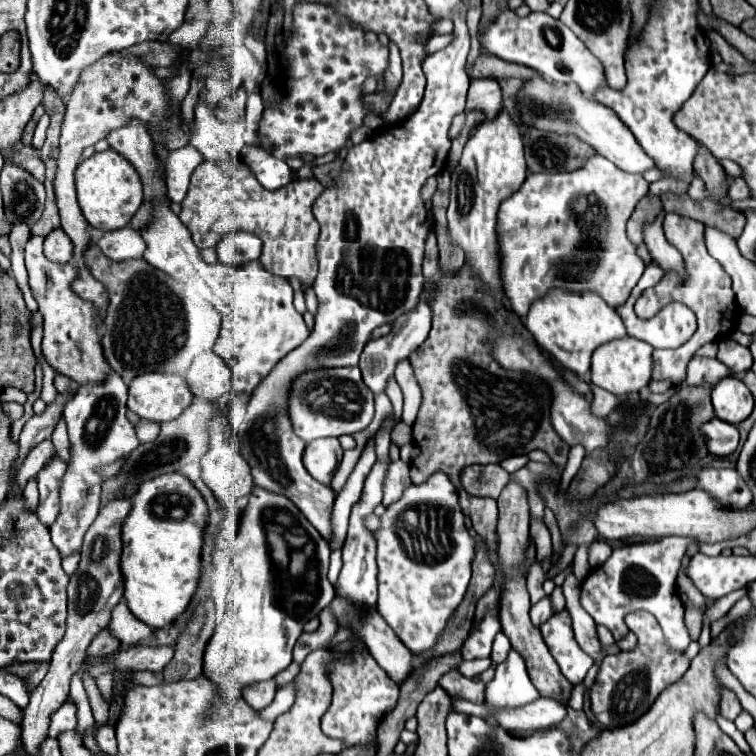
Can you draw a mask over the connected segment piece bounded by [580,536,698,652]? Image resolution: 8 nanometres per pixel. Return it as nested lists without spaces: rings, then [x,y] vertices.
[[[668,536],[658,542],[642,544],[624,544],[612,550],[612,556],[602,566],[594,568],[580,586],[580,604],[584,610],[611,631],[616,642],[626,636],[624,616],[632,610],[646,610],[658,614],[658,624],[662,626],[666,644],[672,650],[686,650],[690,636],[684,626],[684,606],[676,590],[676,576],[686,556],[688,546],[698,544],[696,538],[678,538]]]

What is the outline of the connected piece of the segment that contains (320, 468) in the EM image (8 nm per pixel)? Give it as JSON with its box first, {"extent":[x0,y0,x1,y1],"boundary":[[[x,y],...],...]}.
{"extent":[304,438,342,486],"boundary":[[[322,438],[314,440],[304,450],[304,466],[306,470],[320,482],[330,486],[338,466],[342,460],[342,448],[338,438]]]}

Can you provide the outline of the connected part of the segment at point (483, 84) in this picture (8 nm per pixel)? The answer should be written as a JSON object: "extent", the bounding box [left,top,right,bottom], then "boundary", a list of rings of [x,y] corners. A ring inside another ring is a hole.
{"extent":[466,80,502,118],"boundary":[[[472,80],[466,108],[482,108],[486,118],[494,118],[502,108],[502,88],[496,80]]]}

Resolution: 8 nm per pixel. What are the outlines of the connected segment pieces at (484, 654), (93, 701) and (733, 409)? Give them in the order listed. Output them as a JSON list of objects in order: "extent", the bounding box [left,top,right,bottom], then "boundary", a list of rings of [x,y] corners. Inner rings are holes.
[{"extent":[462,610,502,660],"boundary":[[[488,610],[484,618],[476,624],[474,632],[464,640],[462,644],[462,658],[474,660],[474,658],[488,658],[492,650],[492,642],[496,634],[502,632],[502,624],[496,610]]]},{"extent":[82,676,108,724],"boundary":[[[82,676],[82,680],[84,680],[84,688],[86,688],[86,694],[88,694],[88,698],[90,698],[90,706],[92,706],[92,714],[94,714],[94,720],[98,722],[98,724],[104,724],[106,720],[108,720],[108,702],[102,698],[102,694],[100,694],[100,690],[96,688],[96,682],[90,678],[90,676]]]},{"extent":[712,376,754,424],"boundary":[[[726,376],[712,390],[712,404],[716,416],[730,424],[744,422],[754,408],[754,398],[746,384],[736,376]]]}]

